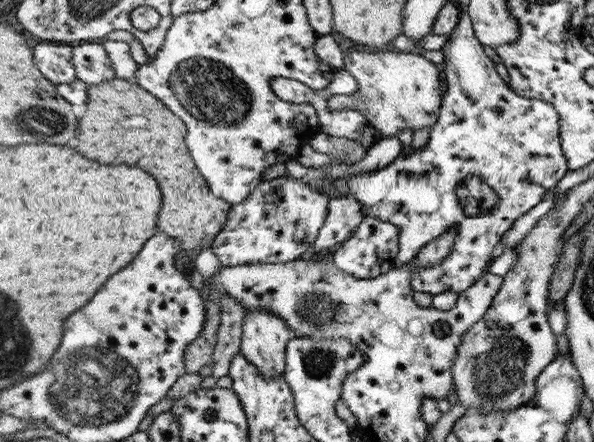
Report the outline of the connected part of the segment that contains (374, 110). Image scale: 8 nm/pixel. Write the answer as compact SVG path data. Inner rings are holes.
M351 49L344 57L342 69L349 71L358 82L359 91L352 95L332 95L328 98L328 109L330 111L341 111L346 108L358 110L365 115L365 119L376 131L380 131L384 137L394 137L402 129L421 130L423 127L436 125L441 111L442 98L439 96L440 90L440 70L436 64L430 62L420 54L408 54L393 49L392 55L386 53L364 53Z

